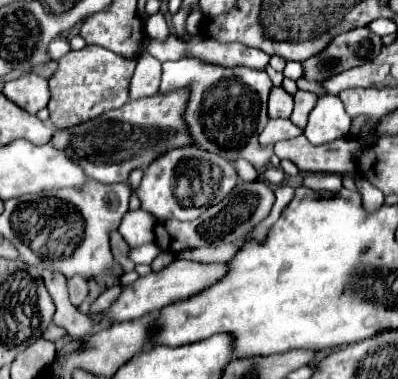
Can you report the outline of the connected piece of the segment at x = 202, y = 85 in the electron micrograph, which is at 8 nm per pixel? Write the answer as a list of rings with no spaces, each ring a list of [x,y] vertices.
[[[196,58],[164,62],[160,92],[184,88],[184,86],[192,86],[192,94],[186,110],[186,122],[192,138],[200,148],[220,154],[230,162],[244,158],[256,168],[270,162],[272,146],[264,148],[258,142],[260,130],[264,130],[268,122],[266,100],[272,88],[272,82],[264,70],[252,70],[244,66],[222,68],[200,62]]]

